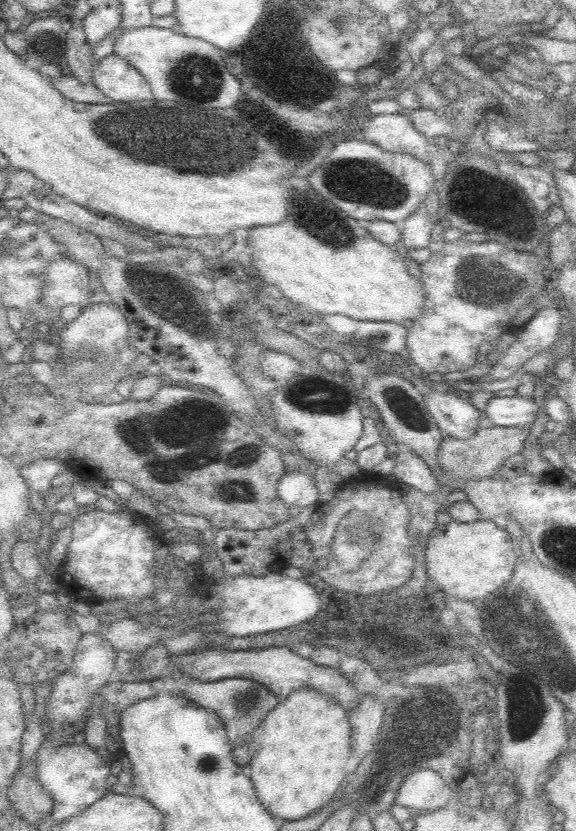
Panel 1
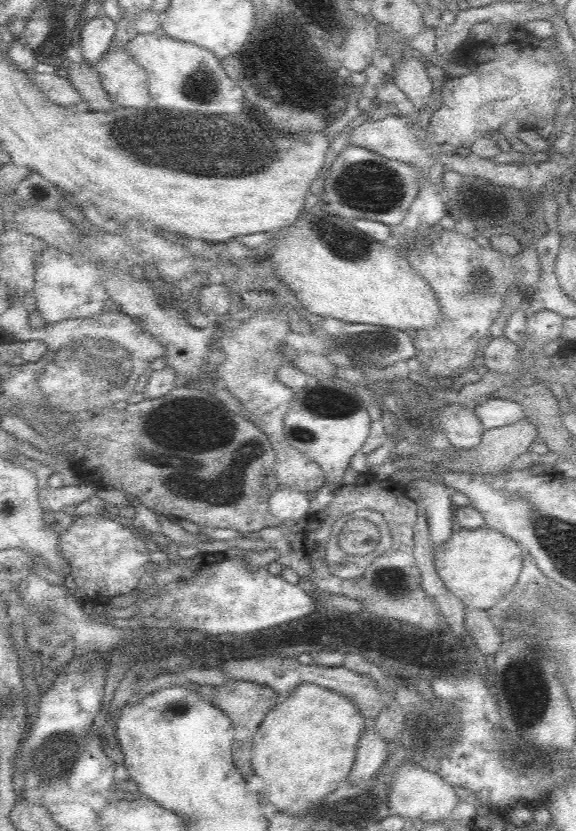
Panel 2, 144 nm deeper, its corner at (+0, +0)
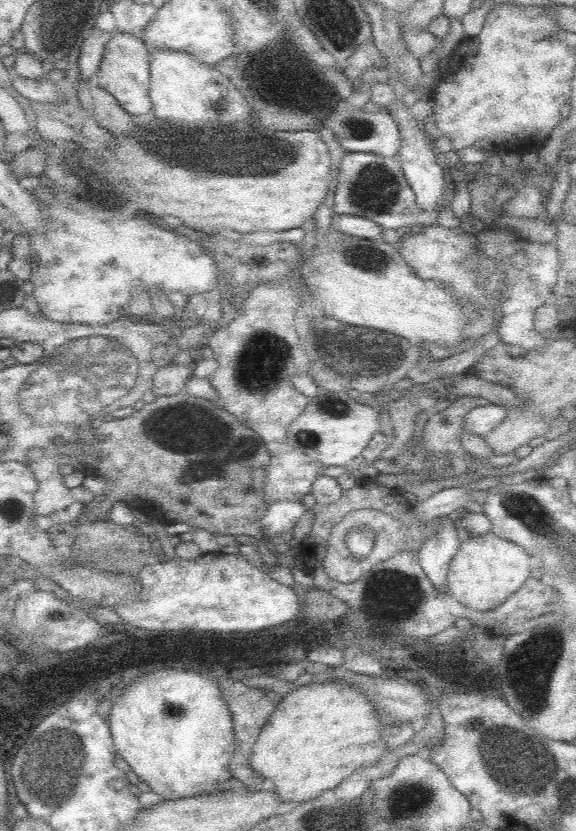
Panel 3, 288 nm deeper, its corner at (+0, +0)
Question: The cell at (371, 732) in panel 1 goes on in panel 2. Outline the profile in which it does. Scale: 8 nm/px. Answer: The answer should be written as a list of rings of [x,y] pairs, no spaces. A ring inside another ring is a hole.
[[[368,728],[366,734],[362,736],[354,768],[350,772],[350,778],[346,778],[346,782],[358,784],[366,778],[372,778],[382,768],[384,760],[386,760],[386,742],[378,736],[374,728]]]

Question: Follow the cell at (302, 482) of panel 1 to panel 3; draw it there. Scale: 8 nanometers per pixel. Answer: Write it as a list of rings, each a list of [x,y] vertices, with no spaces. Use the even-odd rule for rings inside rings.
[[[278,500],[272,506],[268,506],[264,518],[260,520],[264,534],[270,538],[280,538],[284,534],[288,534],[290,530],[294,530],[298,518],[304,514],[304,506],[302,502],[296,500]]]

